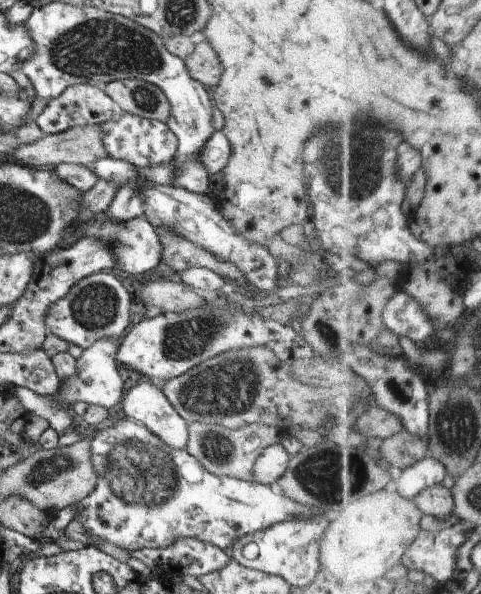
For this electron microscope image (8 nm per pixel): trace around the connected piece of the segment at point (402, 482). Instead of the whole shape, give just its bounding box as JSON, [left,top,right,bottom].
[396,455,448,499]

